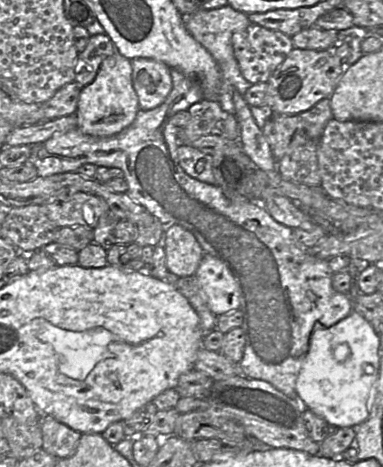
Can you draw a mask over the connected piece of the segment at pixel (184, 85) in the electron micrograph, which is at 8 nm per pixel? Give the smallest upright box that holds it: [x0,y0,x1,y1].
[29,69,353,411]

